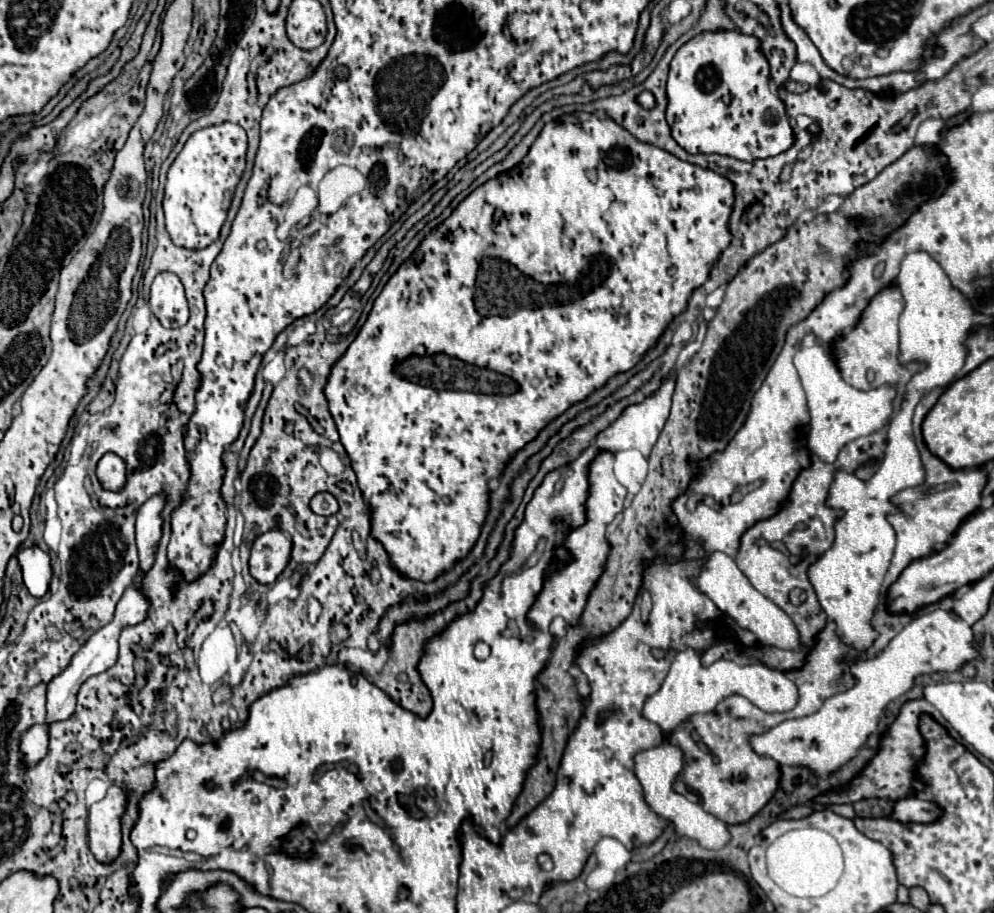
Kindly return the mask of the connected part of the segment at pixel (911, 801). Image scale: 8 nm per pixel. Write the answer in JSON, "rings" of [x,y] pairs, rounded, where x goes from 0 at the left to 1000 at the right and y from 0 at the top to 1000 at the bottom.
{"rings":[[[922,872],[901,876],[895,892],[895,896],[903,900],[936,900],[940,894],[944,894],[944,885],[940,885],[938,878],[926,876]]]}

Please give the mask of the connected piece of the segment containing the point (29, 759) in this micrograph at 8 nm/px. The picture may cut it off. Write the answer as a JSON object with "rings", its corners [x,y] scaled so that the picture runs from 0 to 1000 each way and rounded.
{"rings":[[[46,793],[30,797],[26,806],[22,806],[22,824],[26,828],[26,837],[36,837],[46,826]]]}

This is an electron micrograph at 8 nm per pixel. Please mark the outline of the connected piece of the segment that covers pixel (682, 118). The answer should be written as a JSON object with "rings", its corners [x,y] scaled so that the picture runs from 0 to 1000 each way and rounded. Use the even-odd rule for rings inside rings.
{"rings":[[[740,33],[698,39],[676,64],[670,107],[670,134],[678,153],[694,169],[728,169],[757,177],[781,171],[799,156],[789,114],[775,99],[773,70],[763,57],[763,44],[759,39]],[[712,94],[724,96],[716,99]],[[779,129],[785,130],[779,134]]]}

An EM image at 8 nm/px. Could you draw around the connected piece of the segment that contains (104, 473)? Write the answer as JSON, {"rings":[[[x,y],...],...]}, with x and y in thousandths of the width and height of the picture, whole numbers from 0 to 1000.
{"rings":[[[107,497],[103,499],[103,504],[99,506],[99,526],[103,528],[105,535],[111,537],[119,537],[125,530],[125,521],[127,521],[127,510],[123,508],[123,502],[115,499],[115,497]]]}

